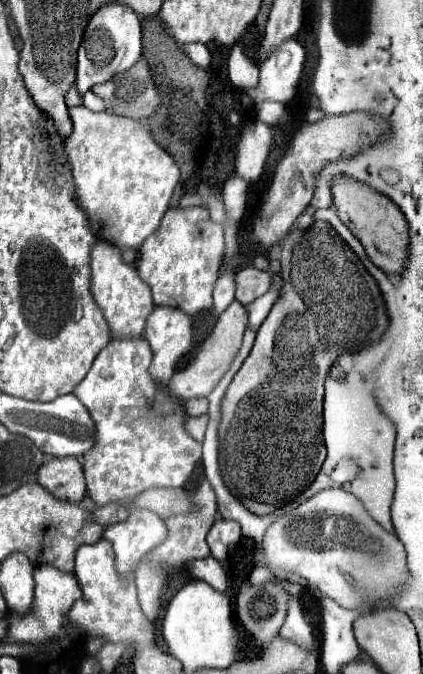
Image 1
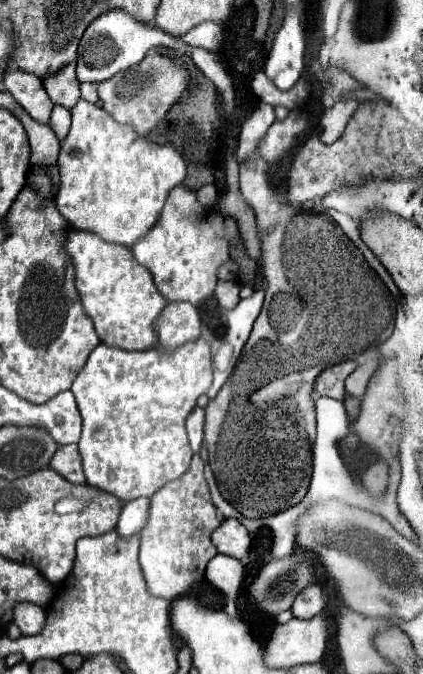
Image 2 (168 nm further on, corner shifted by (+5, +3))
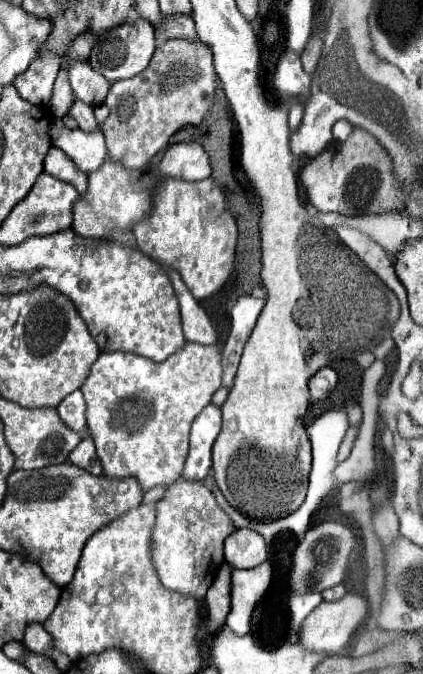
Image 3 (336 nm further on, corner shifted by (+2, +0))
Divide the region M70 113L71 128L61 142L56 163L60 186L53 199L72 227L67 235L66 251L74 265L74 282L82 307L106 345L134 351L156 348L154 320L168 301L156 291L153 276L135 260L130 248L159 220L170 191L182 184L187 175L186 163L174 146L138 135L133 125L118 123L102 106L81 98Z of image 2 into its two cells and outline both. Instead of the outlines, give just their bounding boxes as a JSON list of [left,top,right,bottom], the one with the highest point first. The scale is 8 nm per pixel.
[[53,98,187,248],[66,230,168,349]]

